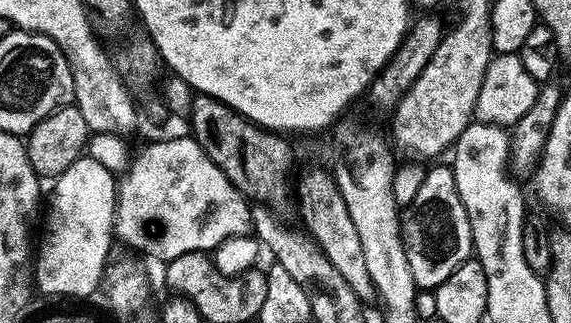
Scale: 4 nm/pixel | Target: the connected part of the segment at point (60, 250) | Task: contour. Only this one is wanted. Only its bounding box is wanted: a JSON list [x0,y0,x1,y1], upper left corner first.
[33,155,117,297]

